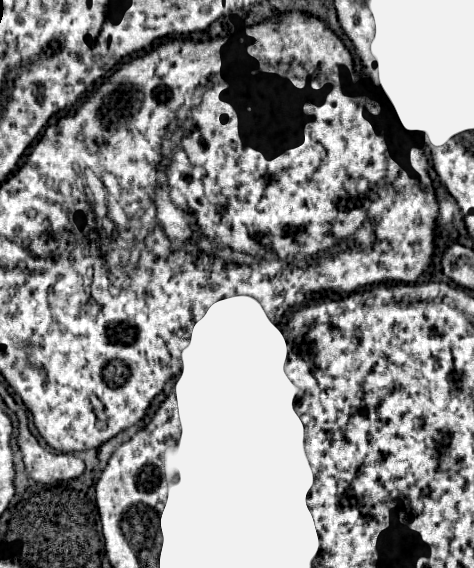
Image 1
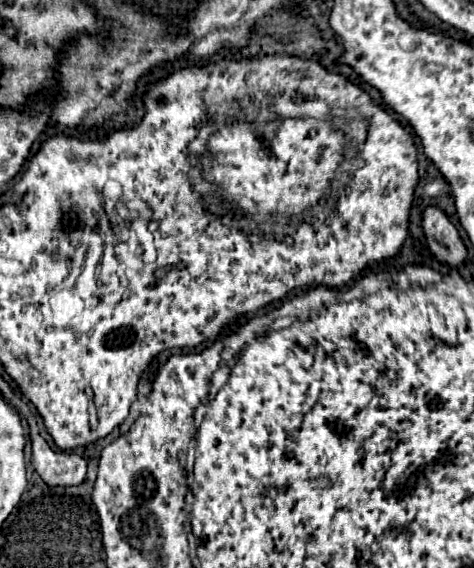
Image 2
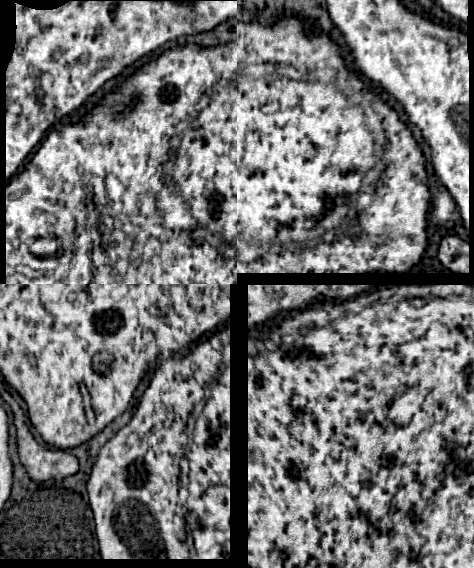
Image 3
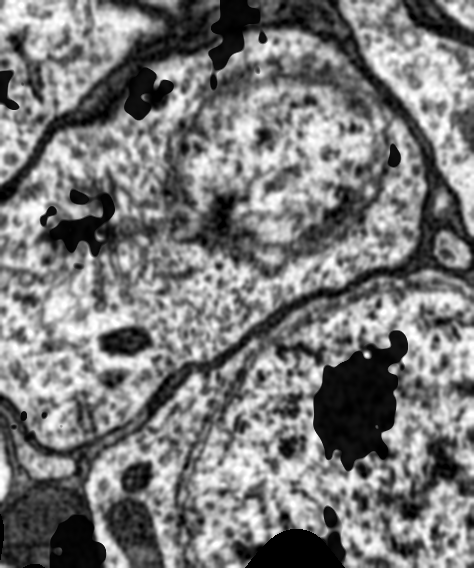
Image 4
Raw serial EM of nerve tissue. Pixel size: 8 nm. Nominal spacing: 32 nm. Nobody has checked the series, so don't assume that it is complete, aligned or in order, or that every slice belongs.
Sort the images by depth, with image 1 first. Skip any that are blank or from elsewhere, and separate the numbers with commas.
1, 3, 4, 2

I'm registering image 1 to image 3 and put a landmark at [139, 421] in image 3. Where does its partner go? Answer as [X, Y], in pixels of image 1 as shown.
[152, 429]

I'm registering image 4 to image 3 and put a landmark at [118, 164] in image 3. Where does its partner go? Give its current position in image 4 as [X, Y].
[119, 170]

